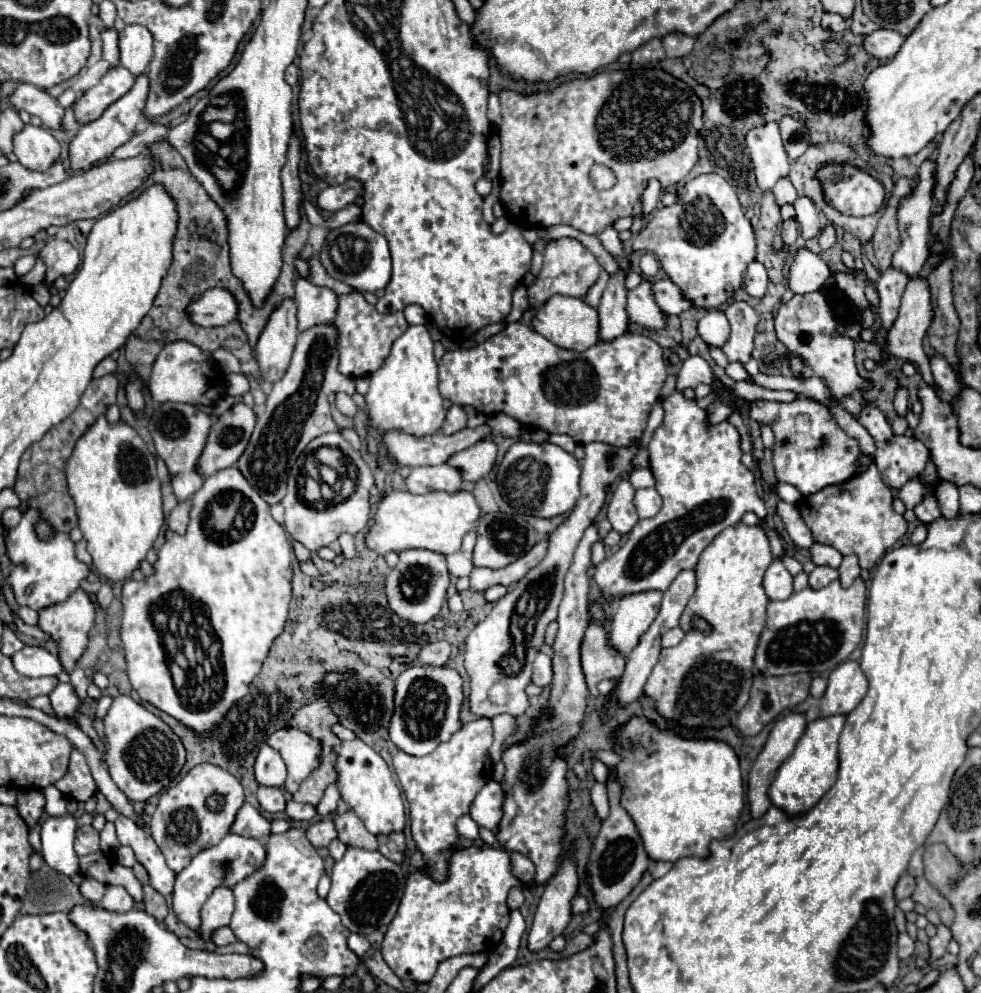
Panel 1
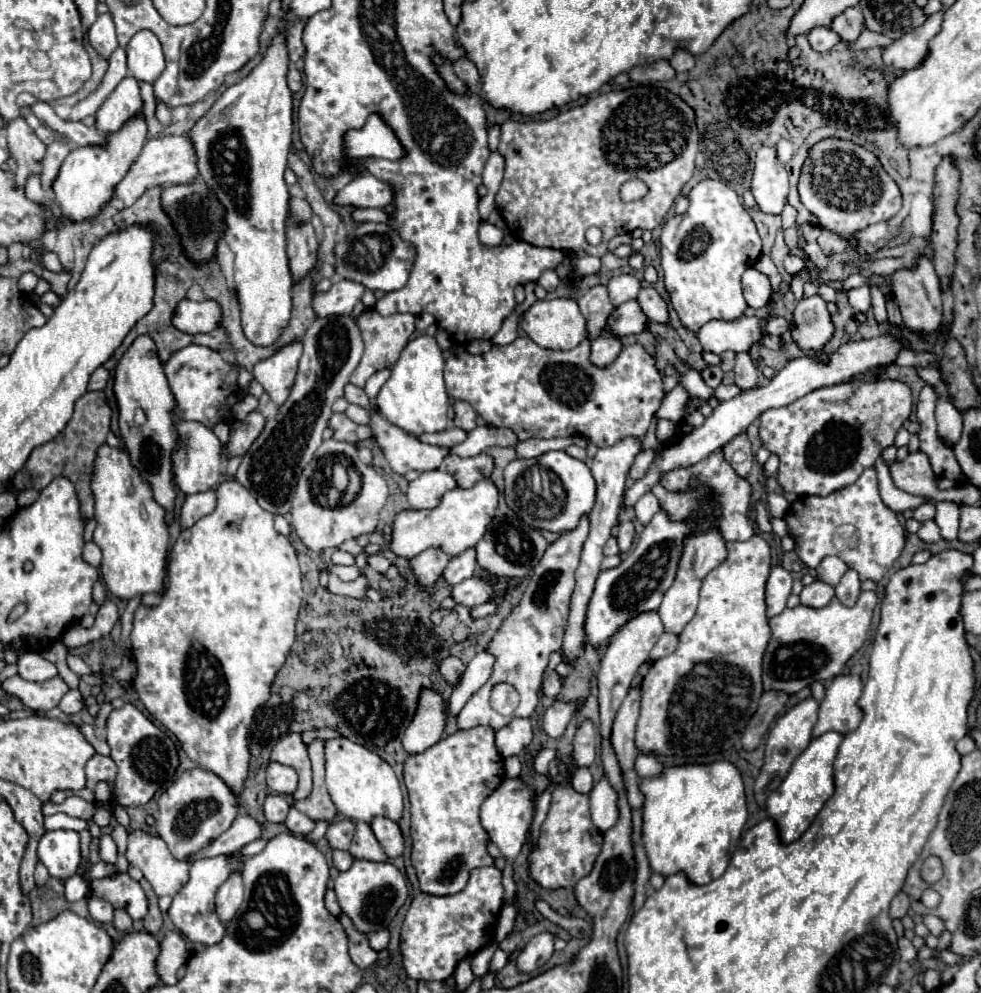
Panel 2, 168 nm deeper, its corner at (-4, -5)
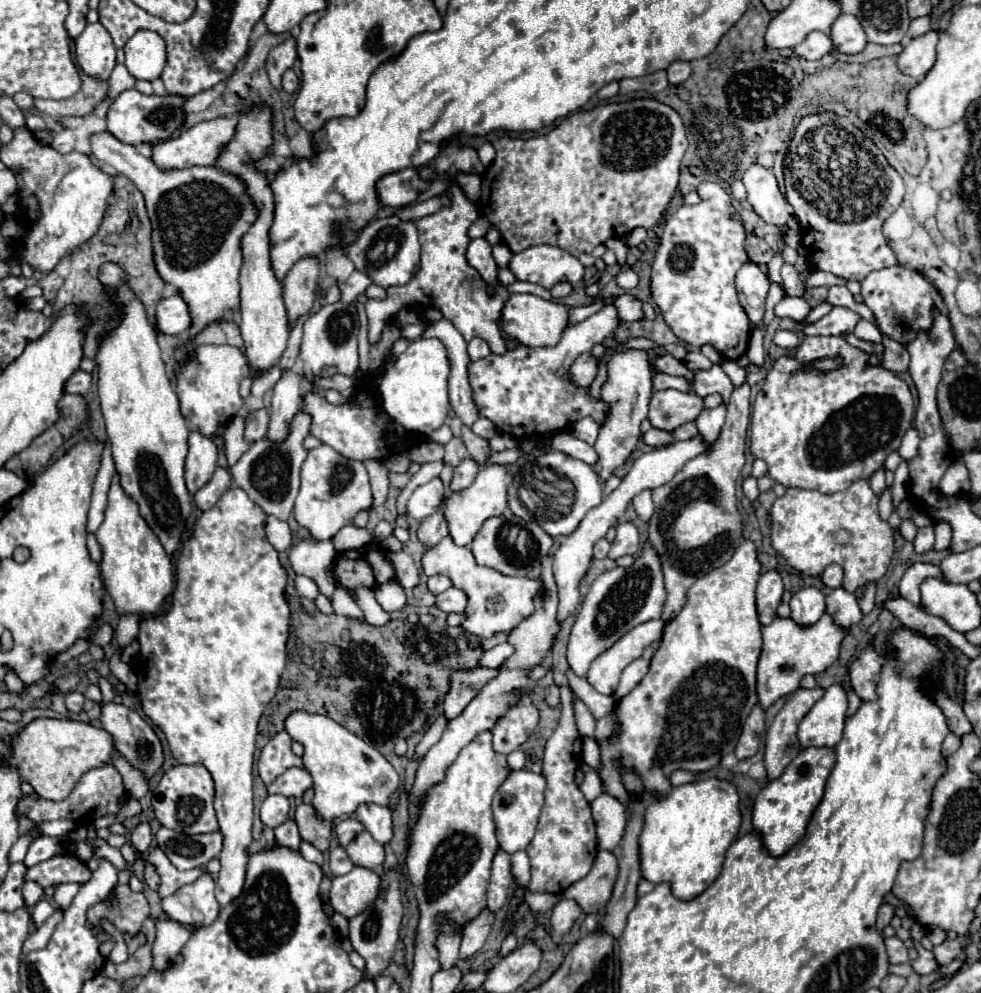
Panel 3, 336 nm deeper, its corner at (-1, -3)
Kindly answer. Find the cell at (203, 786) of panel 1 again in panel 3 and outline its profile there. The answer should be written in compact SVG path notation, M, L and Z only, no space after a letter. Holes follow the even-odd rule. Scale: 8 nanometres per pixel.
M176 765L164 773L158 787L152 795L152 807L156 819L178 833L196 835L196 833L212 833L218 829L218 821L212 807L214 799L214 781L206 767L202 765Z

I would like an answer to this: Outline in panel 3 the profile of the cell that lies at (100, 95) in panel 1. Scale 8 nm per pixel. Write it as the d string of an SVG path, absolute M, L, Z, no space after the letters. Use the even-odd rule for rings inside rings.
M128 89L124 93L120 93L108 111L108 131L122 143L128 145L140 145L140 143L160 143L170 139L182 125L186 119L184 113L184 103L186 97L182 95L144 95L136 89Z

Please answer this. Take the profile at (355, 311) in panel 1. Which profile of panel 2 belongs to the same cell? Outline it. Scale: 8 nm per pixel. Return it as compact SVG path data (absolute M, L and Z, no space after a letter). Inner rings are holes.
M367 309L355 319L355 323L357 323L359 331L361 331L365 351L363 351L363 357L361 357L359 365L357 365L357 369L351 375L351 383L357 385L357 387L363 387L365 381L373 373L377 373L381 369L391 369L395 365L401 351L403 351L403 347L409 343L409 337L415 333L415 317L409 315L409 313L407 315L397 313L397 315L391 315L391 317L383 317L375 309Z

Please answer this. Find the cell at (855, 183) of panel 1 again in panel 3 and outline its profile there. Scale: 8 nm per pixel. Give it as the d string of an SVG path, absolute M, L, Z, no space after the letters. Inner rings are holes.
M832 111L802 117L784 157L784 181L786 199L800 221L802 247L806 249L808 263L814 269L834 273L842 279L862 281L874 269L898 265L888 239L882 235L882 225L900 207L904 181L896 169L890 167L882 151L870 139L864 139L864 133L854 127L848 117L838 117ZM816 203L824 203L824 207L820 209Z

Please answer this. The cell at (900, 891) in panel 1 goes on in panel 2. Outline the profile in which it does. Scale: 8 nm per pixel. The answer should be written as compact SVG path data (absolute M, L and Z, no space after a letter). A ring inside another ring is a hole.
M901 891L901 893L897 893L895 899L891 901L891 909L889 909L889 913L891 913L893 919L901 919L901 917L907 915L907 911L909 911L909 895Z

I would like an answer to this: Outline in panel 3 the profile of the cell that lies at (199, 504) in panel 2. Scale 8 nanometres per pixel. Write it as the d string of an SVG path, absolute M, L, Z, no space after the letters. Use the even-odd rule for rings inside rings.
M218 467L218 469L214 471L214 477L212 477L212 479L194 495L196 507L198 507L200 511L212 509L212 507L216 505L216 501L228 491L230 483L232 483L232 477L230 477L228 469Z

